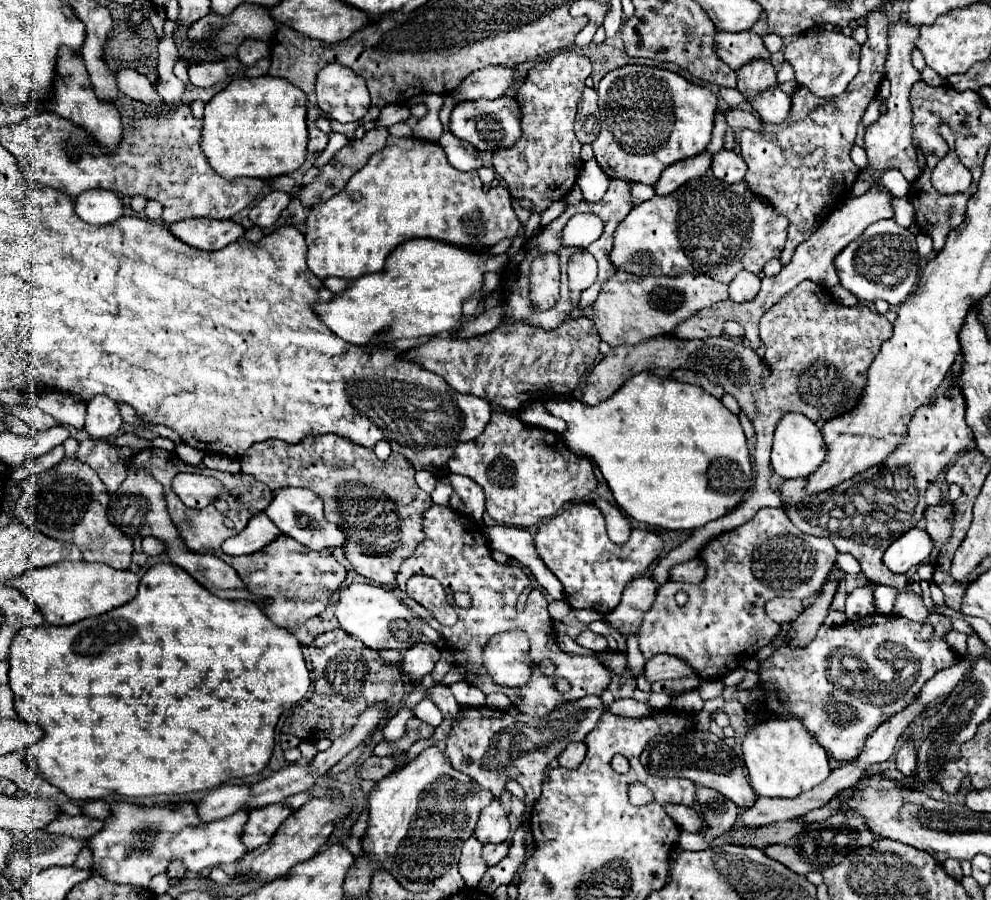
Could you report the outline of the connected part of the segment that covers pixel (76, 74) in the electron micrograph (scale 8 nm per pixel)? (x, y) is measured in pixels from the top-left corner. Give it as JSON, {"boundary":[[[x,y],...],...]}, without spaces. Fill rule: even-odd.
{"boundary":[[[61,49],[59,51],[59,59],[57,59],[57,81],[55,81],[55,91],[53,91],[53,99],[49,99],[49,103],[45,107],[39,109],[51,109],[57,115],[61,115],[63,119],[71,119],[75,125],[83,127],[93,141],[105,151],[105,153],[115,153],[115,149],[121,145],[121,115],[115,111],[113,105],[105,105],[103,101],[97,99],[95,91],[91,89],[91,81],[89,81],[89,73],[83,65],[83,59],[77,57],[77,53],[71,53],[69,49]]]}

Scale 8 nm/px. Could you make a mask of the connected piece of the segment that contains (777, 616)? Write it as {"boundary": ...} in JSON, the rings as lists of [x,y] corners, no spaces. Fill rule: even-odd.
{"boundary":[[[771,599],[767,601],[765,611],[775,623],[783,623],[793,621],[803,611],[803,605],[799,599]]]}

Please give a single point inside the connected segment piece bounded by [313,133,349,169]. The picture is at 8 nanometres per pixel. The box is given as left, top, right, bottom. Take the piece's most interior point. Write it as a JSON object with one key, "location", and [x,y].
{"location":[337,140]}

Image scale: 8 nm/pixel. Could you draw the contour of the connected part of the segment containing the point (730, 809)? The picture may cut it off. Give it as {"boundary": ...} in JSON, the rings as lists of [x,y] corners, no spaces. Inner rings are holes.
{"boundary":[[[707,787],[697,789],[697,801],[695,801],[693,809],[697,813],[705,815],[703,819],[709,825],[709,829],[703,835],[707,839],[727,833],[735,825],[735,819],[737,819],[737,807],[727,797],[723,797],[717,791],[711,791]]]}

